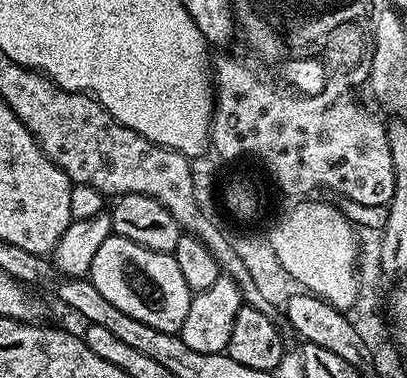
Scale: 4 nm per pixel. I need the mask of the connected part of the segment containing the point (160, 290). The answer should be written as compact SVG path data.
M111 236L101 243L97 255L93 255L89 280L95 284L97 291L113 303L113 307L125 311L133 319L141 319L157 331L178 333L189 315L189 303L193 296L191 288L177 267L174 253L162 253L141 247L124 237Z

